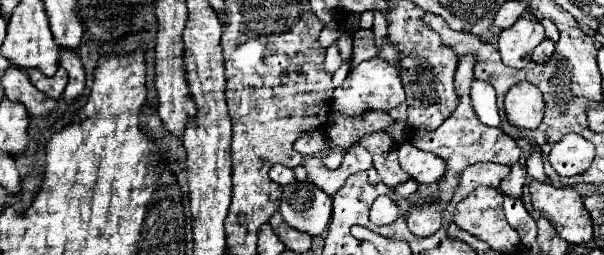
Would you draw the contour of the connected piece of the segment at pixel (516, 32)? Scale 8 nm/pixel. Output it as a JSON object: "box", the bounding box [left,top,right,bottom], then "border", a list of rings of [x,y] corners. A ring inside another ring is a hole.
{"box":[499,18,545,68],"border":[[[519,18],[511,28],[499,36],[499,52],[503,64],[511,68],[525,68],[531,62],[533,48],[545,38],[545,30],[539,20]]]}

